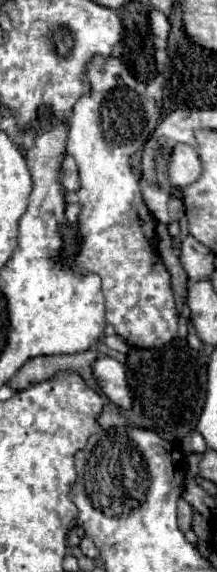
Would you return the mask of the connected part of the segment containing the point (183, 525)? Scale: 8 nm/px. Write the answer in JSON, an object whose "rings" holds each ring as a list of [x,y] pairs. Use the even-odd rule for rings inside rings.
{"rings":[[[180,499],[178,501],[178,527],[186,533],[190,527],[192,527],[192,507],[184,501],[184,499]]]}

